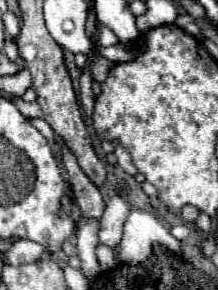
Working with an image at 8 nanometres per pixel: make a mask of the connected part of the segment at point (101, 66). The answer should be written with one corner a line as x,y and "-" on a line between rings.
100,56
100,58
92,64
92,78
98,80
98,82
104,82
104,78
106,78
108,72
110,72
110,68
112,68
112,62

